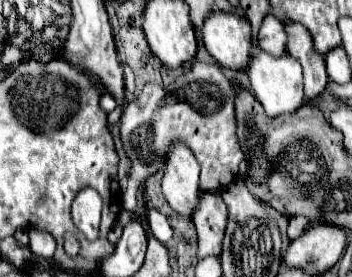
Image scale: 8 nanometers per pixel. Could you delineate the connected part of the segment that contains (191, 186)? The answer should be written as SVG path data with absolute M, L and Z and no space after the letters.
M181 140L173 142L169 148L161 188L173 210L183 216L195 212L199 196L199 162Z

